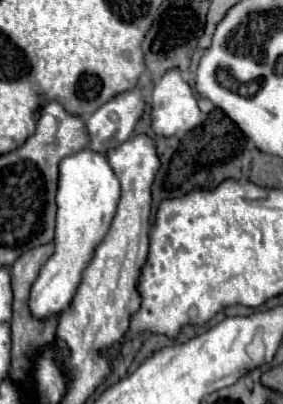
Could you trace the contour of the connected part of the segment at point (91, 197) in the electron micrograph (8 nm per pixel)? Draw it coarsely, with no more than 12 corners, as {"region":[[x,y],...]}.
{"region":[[81,149],[59,163],[55,253],[31,289],[39,319],[69,307],[109,231],[119,181]]}

